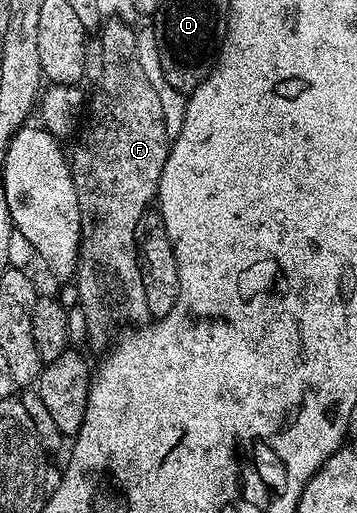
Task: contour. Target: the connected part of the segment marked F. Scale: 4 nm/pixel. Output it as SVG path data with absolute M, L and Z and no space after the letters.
M121 19L106 20L99 30L99 40L103 47L103 75L99 82L101 90L94 95L90 105L88 102L87 116L80 130L81 138L77 141L77 150L71 153L71 166L78 193L79 215L82 216L75 274L77 301L85 316L85 329L89 332L90 343L95 348L104 350L122 327L150 320L147 295L143 292L141 263L137 255L137 224L146 209L154 204L159 179L163 175L163 163L167 163L171 148L171 139L163 123L163 107L159 104L159 95L155 95L155 87L147 83L147 75L143 75L143 67L139 67L134 26L129 26L129 23Z

